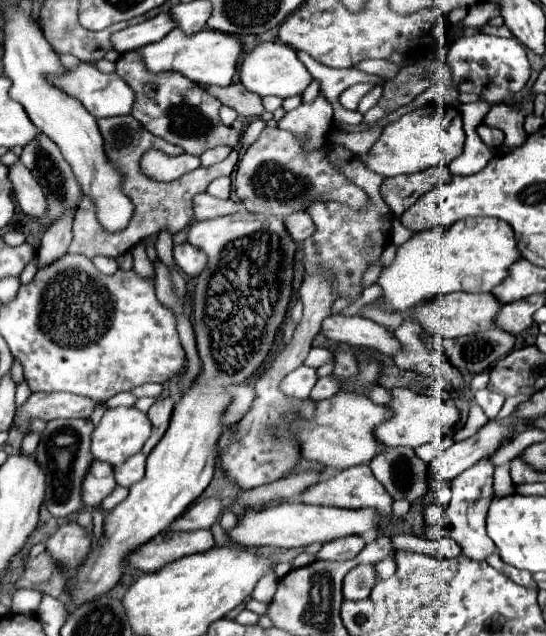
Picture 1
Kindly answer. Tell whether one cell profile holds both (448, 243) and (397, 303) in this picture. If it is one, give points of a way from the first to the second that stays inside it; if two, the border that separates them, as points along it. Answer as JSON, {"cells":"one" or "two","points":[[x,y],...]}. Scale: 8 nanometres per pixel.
{"cells":"one","points":[[446,247]]}

